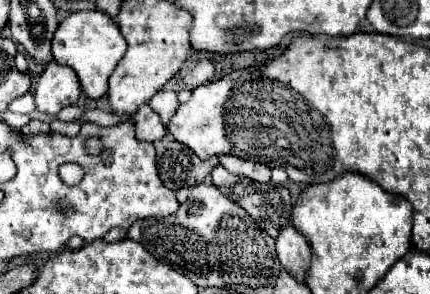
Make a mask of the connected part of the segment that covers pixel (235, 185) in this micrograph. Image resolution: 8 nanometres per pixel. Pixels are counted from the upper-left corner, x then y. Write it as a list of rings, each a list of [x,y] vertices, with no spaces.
[[[216,166],[210,176],[212,176],[212,184],[216,188],[220,188],[220,192],[224,192],[224,196],[228,196],[232,202],[240,204],[256,220],[256,224],[260,224],[260,228],[264,228],[264,232],[268,232],[272,238],[278,236],[278,232],[284,224],[290,224],[292,200],[290,200],[288,190],[282,184],[272,184],[272,182],[258,184],[258,182],[252,182],[248,178],[234,176],[222,166]]]

